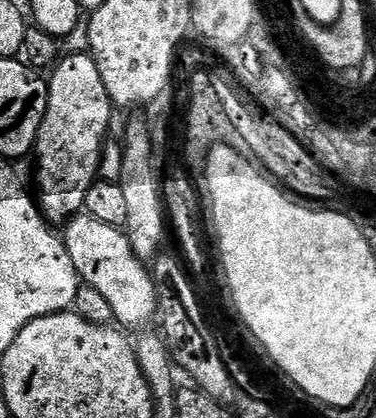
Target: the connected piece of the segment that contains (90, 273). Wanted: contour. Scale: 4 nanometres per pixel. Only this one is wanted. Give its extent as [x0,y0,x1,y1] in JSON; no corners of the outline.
[64,213,159,328]

